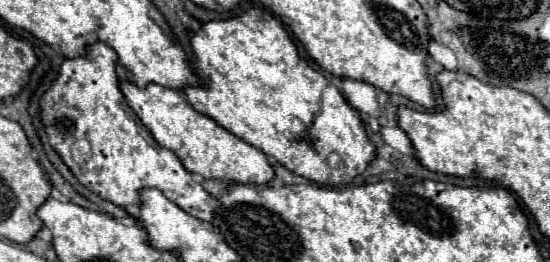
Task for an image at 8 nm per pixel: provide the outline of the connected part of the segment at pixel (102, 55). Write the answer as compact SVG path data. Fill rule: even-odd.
M102 42L92 44L86 56L64 60L58 80L42 96L40 104L40 116L52 148L62 156L72 174L102 200L134 210L142 206L142 188L158 188L184 212L212 222L220 208L220 200L196 182L194 174L182 166L174 152L154 142L120 90L120 80L114 72L116 62L116 52ZM80 140L90 144L90 152L82 158L74 158L74 144Z

